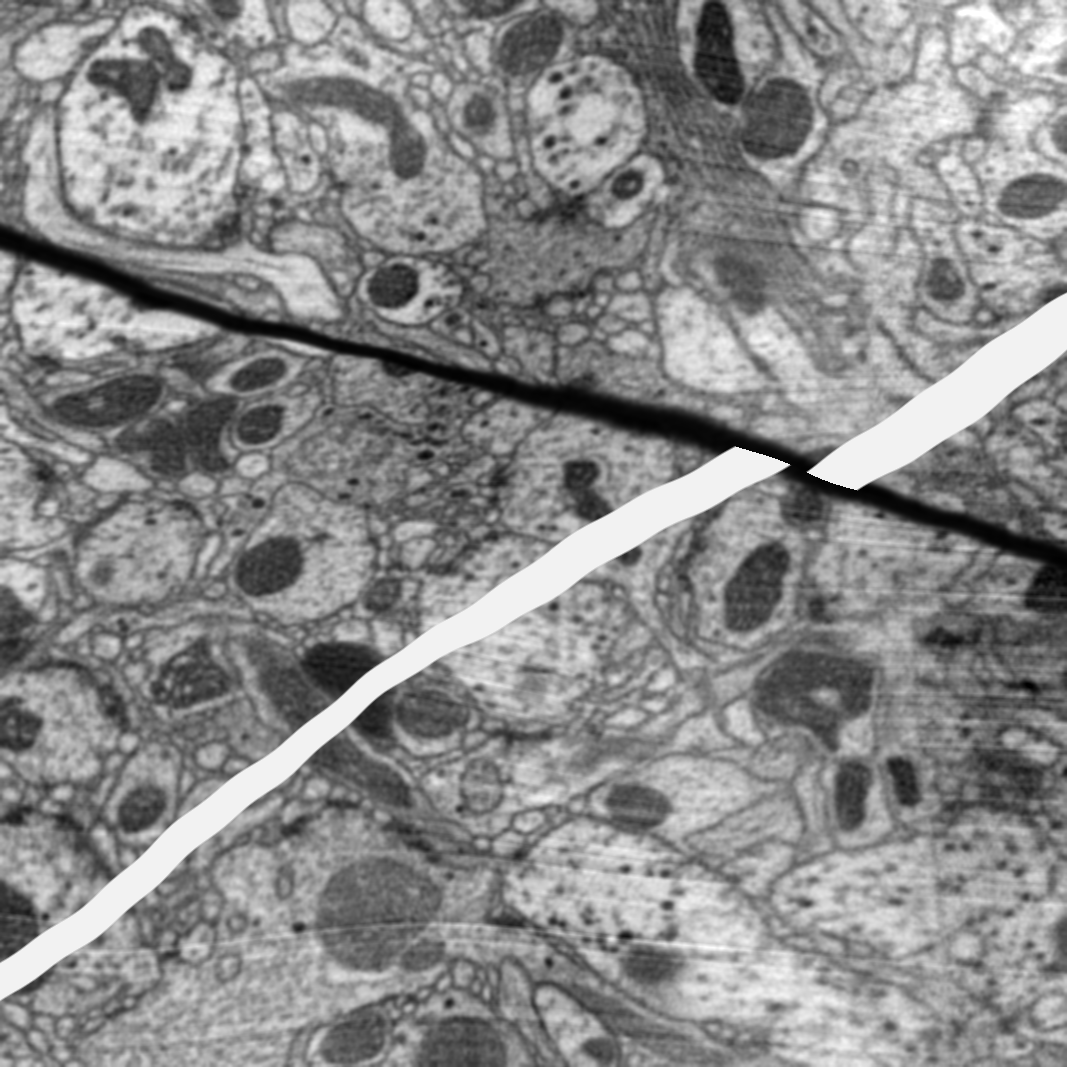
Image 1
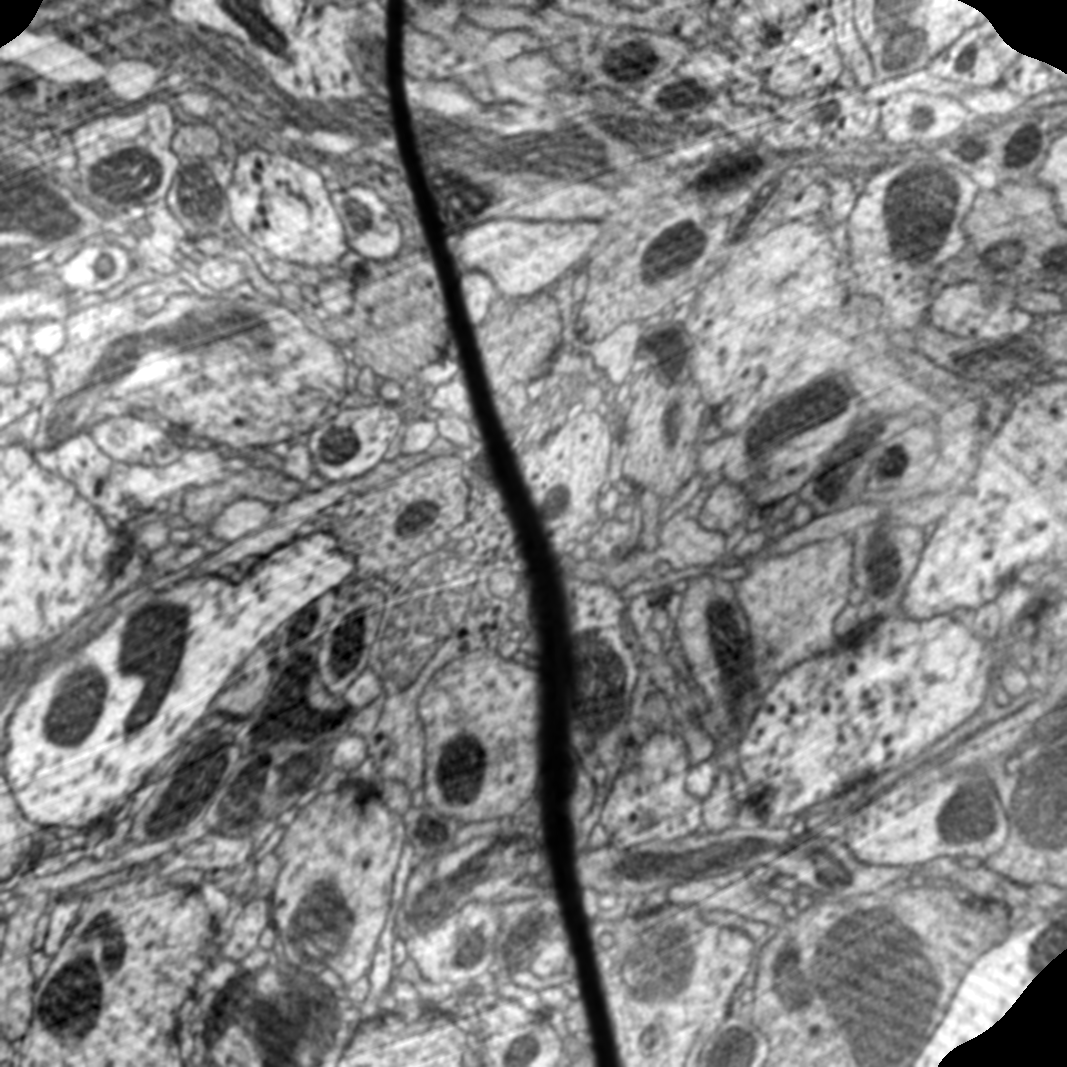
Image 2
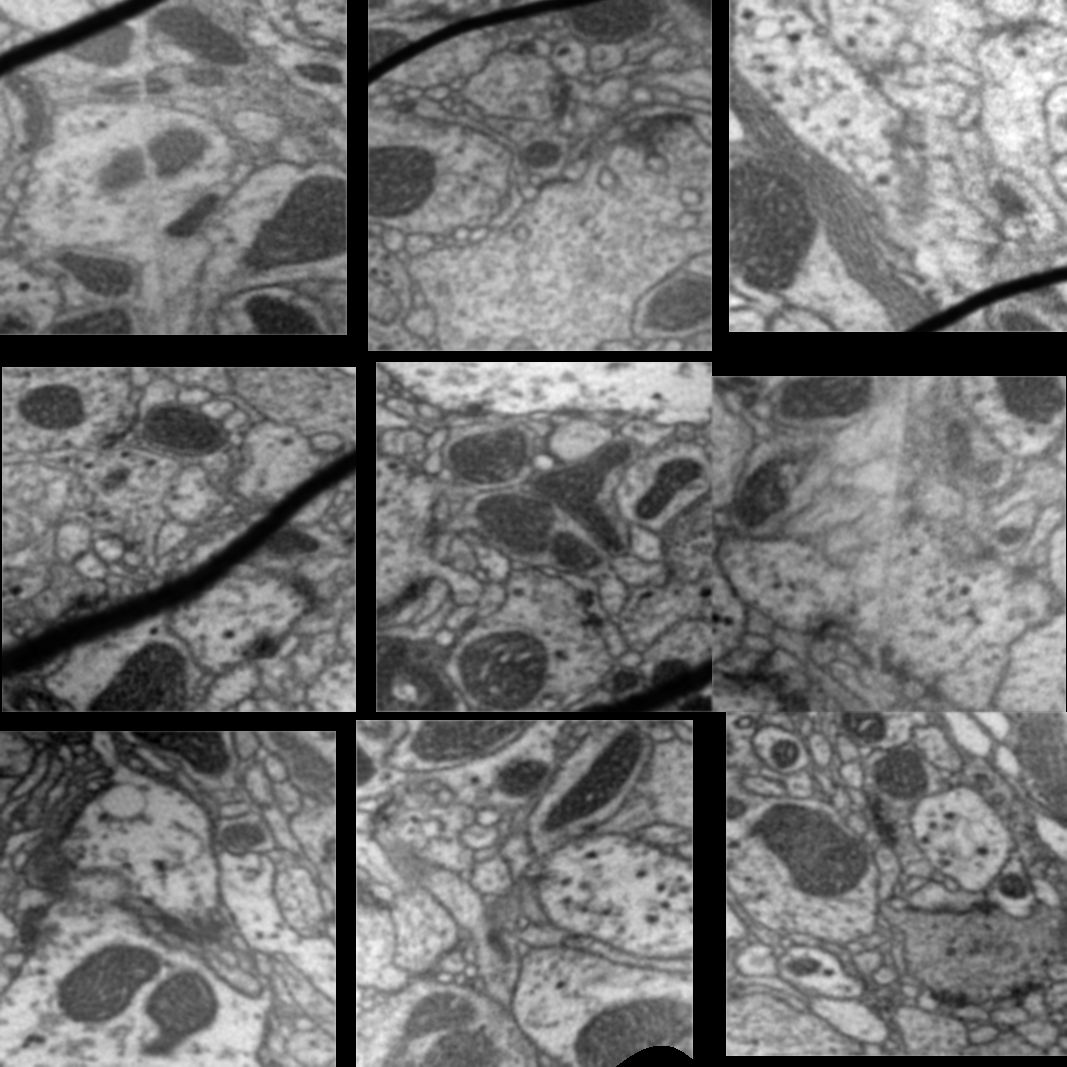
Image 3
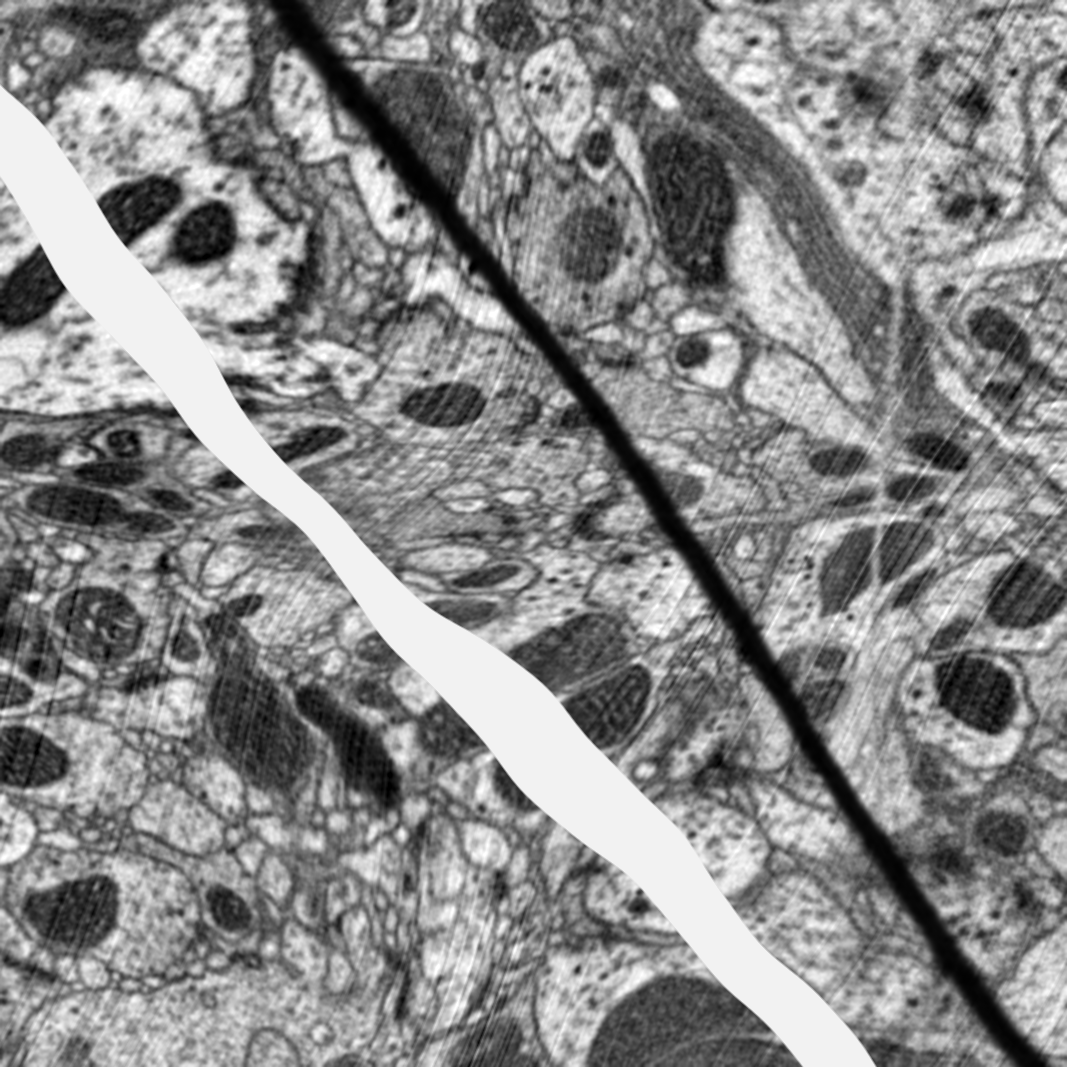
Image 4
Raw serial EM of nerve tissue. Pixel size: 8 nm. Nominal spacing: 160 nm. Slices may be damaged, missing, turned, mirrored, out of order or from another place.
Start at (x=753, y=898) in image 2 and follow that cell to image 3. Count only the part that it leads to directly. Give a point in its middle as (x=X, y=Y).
(x=364, y=849)

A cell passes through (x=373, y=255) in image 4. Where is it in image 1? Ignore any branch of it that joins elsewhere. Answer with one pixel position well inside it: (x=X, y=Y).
(x=333, y=250)

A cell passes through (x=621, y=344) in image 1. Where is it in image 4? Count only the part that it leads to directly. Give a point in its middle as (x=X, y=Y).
(x=715, y=361)

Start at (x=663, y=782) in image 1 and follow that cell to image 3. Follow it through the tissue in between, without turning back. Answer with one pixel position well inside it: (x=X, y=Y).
(x=684, y=793)

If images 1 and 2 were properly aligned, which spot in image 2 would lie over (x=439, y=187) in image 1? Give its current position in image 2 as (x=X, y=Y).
(x=264, y=348)

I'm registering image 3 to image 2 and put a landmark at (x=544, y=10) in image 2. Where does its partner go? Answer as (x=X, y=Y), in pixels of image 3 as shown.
(x=1003, y=212)

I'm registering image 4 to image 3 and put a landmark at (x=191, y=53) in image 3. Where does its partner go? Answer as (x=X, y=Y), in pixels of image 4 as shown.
(x=927, y=463)

